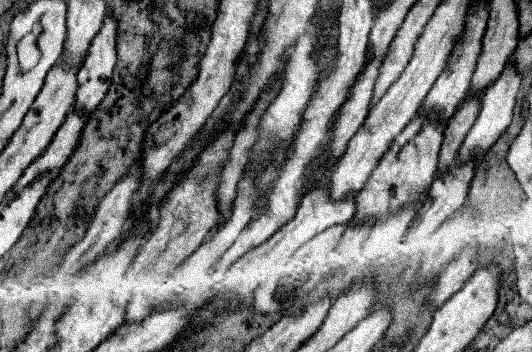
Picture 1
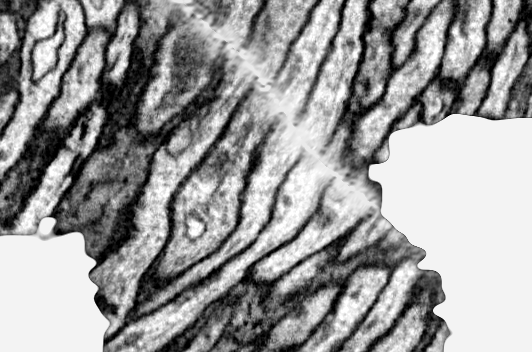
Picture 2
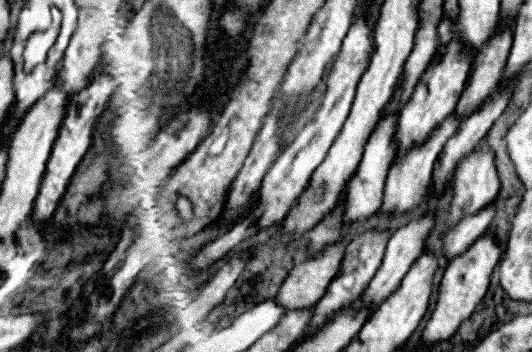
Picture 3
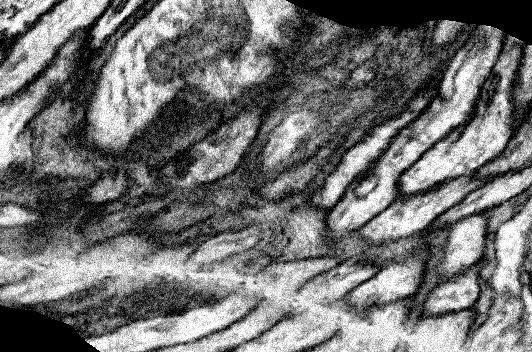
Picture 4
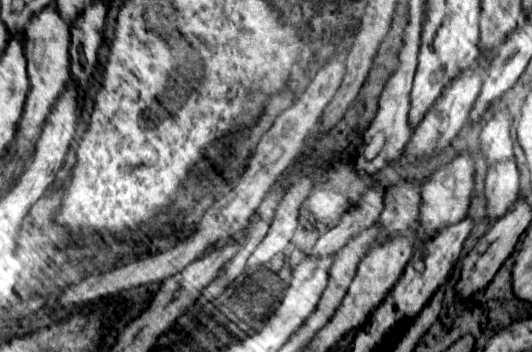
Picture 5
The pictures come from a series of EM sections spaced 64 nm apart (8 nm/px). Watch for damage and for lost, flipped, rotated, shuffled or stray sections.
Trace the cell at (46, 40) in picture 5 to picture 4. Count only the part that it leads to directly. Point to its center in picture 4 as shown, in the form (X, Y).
(82, 9)

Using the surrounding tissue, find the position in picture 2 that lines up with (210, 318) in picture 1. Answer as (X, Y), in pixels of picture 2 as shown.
(208, 327)

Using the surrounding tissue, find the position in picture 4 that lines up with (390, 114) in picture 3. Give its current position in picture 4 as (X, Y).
(383, 174)

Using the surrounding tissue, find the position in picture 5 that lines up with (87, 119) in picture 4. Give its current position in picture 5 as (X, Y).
(87, 188)

